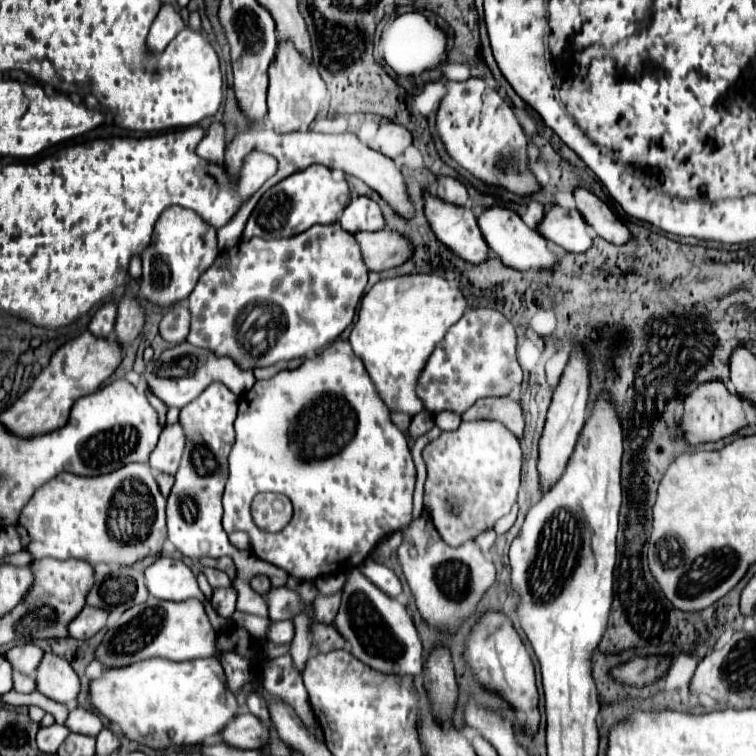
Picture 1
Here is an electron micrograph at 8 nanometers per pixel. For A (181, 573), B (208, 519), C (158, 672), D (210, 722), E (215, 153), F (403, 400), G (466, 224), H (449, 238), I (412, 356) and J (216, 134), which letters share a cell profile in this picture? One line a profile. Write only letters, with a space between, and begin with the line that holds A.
A
B
C D
E J
F I
G H

